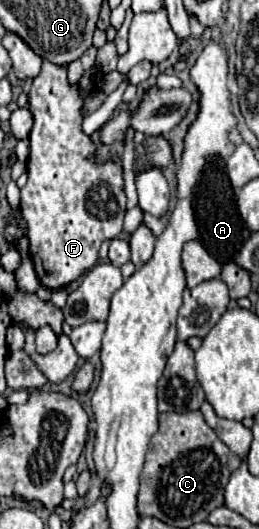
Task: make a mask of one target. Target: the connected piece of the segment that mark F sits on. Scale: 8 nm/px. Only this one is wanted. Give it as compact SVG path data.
M43 61L43 67L41 67L41 73L33 79L33 85L31 85L31 91L29 91L29 111L35 119L33 123L33 129L31 129L31 135L29 135L29 141L31 141L31 153L29 153L29 159L27 159L27 185L21 189L21 213L27 221L27 233L29 233L29 241L31 241L31 261L35 265L35 273L41 281L41 285L53 289L53 287L65 287L69 285L71 281L75 281L85 269L91 269L95 263L97 263L97 253L99 253L99 247L105 239L115 239L119 237L121 229L123 229L123 217L125 217L125 191L123 191L123 169L119 163L99 163L95 161L97 159L97 149L99 145L83 133L81 129L81 123L83 123L83 103L87 99L91 99L93 91L87 93L87 95L81 95L79 93L79 83L71 85L69 79L67 79L67 67L59 67L57 63L51 63L51 61Z

